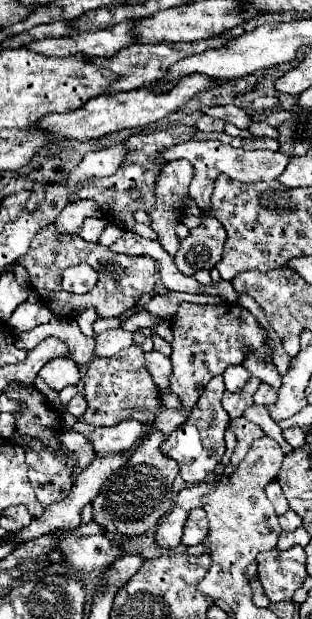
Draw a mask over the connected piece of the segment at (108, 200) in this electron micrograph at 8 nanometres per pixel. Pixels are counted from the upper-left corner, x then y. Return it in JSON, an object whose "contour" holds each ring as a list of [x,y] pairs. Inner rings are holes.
{"contour":[[[129,139],[123,145],[125,145],[125,157],[117,173],[111,177],[89,179],[87,183],[79,185],[71,195],[71,201],[93,199],[97,201],[103,217],[109,223],[115,223],[125,231],[133,231],[133,225],[137,223],[133,213],[137,209],[151,211],[153,205],[133,205],[133,199],[129,199],[129,189],[133,189],[129,187],[129,183],[133,183],[133,169],[129,169]]]}

